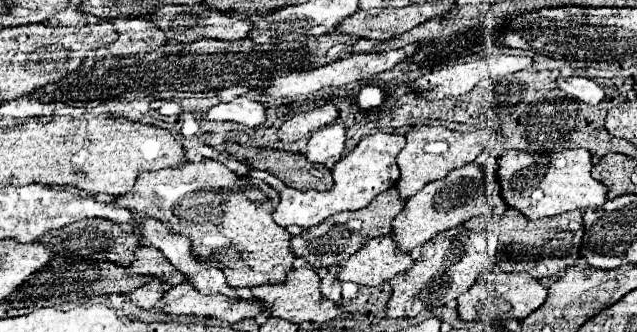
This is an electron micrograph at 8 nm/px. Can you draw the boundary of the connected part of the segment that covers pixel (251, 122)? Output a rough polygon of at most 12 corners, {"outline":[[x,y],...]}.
{"outline":[[239,96],[213,106],[207,120],[231,120],[255,128],[265,122],[265,104]]}

